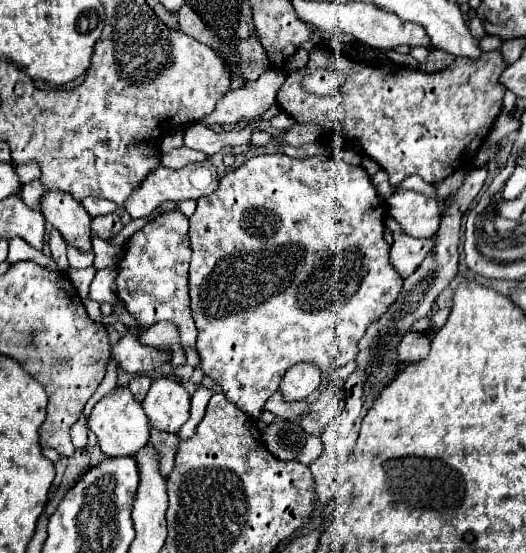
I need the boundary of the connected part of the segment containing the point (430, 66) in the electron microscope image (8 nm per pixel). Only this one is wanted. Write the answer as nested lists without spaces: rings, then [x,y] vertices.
[[[430,49],[428,59],[426,59],[422,65],[418,65],[418,67],[420,67],[422,73],[434,73],[434,71],[446,69],[454,59],[456,59],[454,55],[442,51],[442,49]]]

